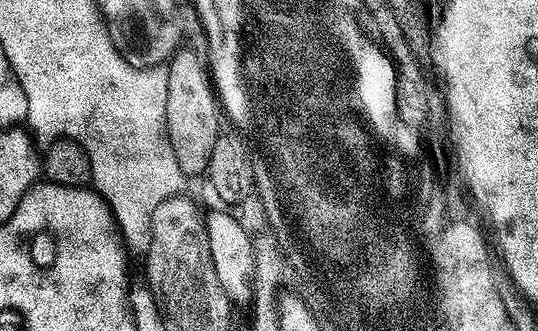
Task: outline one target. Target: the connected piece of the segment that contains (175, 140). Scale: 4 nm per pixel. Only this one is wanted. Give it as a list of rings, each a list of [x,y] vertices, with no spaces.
[[[187,46],[181,47],[167,61],[166,67],[166,130],[174,158],[178,158],[178,170],[182,170],[186,178],[203,177],[208,170],[210,150],[214,150],[214,142],[222,135],[222,109],[201,53],[199,56]]]

